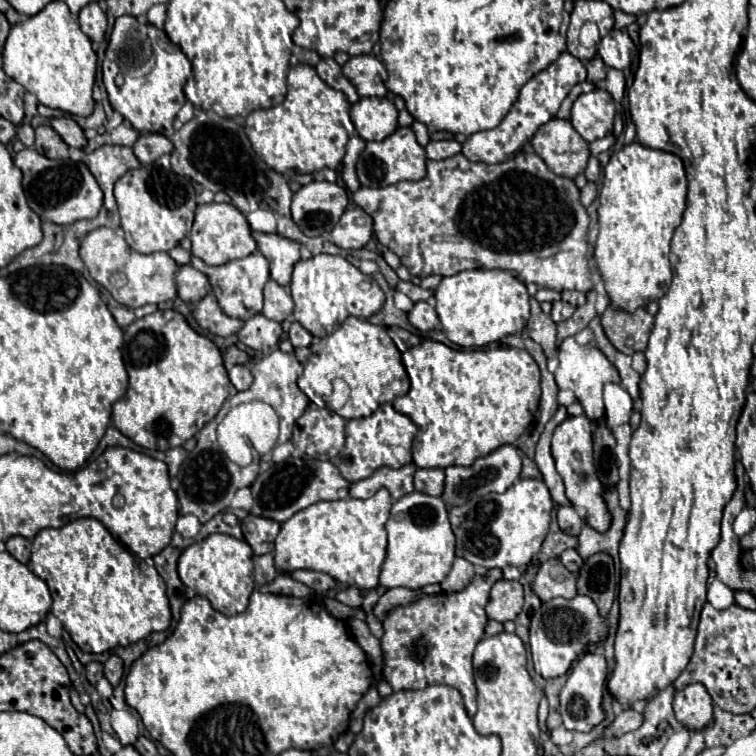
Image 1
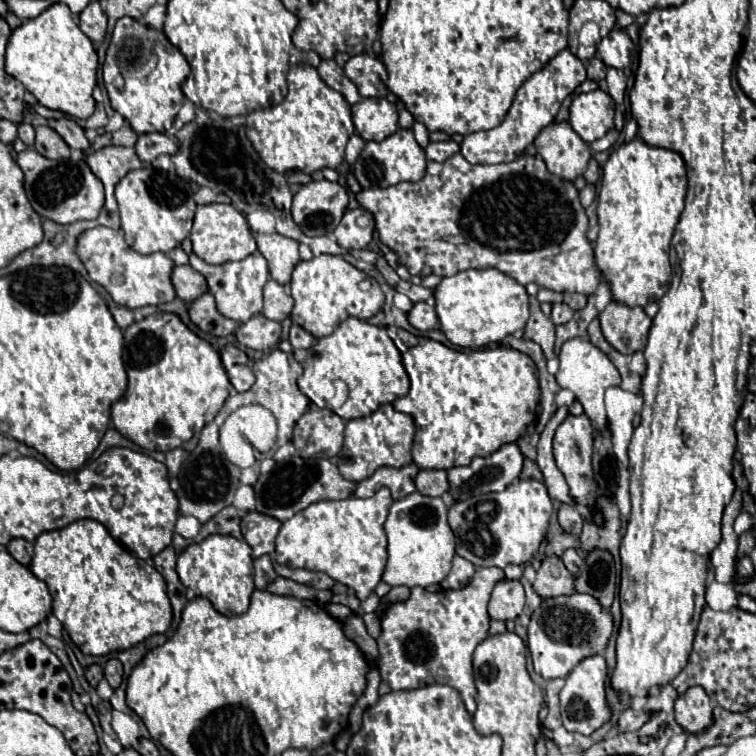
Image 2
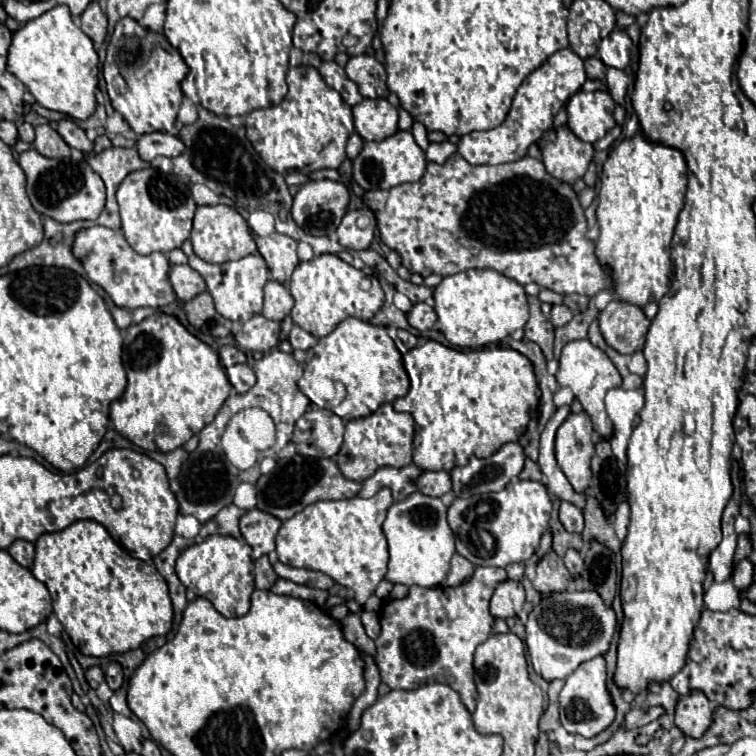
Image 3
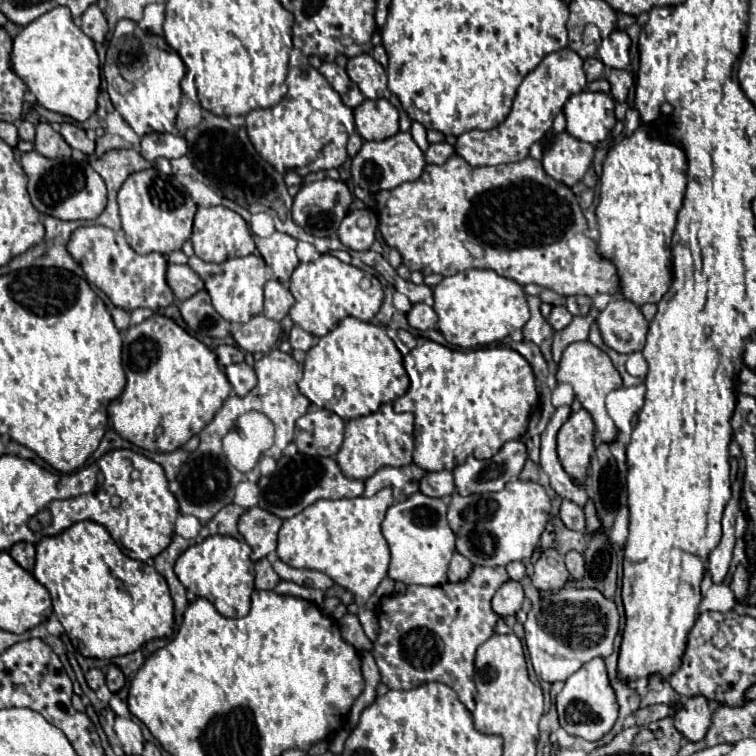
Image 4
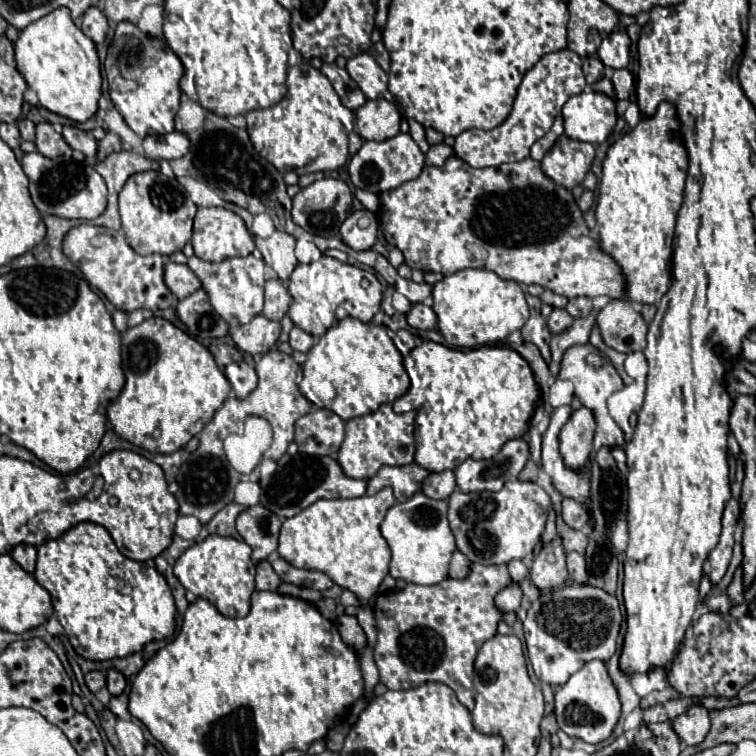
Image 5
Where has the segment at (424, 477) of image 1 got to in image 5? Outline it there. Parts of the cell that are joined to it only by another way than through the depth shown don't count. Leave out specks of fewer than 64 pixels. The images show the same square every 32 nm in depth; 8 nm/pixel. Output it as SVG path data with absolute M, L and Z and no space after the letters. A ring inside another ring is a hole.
M452 470L430 474L422 484L422 492L428 498L438 498L438 500L446 500L454 490L456 490L456 480Z

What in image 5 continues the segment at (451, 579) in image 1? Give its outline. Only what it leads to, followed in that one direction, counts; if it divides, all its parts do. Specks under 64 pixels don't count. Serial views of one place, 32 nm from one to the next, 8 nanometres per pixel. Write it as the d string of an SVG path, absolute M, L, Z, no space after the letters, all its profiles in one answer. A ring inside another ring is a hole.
M456 550L452 554L452 562L450 562L450 572L448 574L452 578L464 578L468 572L470 572L470 560L460 550Z

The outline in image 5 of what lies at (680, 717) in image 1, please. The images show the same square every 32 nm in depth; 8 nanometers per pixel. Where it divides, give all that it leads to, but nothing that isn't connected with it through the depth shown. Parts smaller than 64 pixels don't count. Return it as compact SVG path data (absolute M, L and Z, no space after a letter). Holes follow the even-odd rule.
M692 706L688 712L680 714L674 722L674 732L678 734L678 738L688 744L688 746L696 746L700 744L710 728L710 718L708 718L708 710L704 706Z

